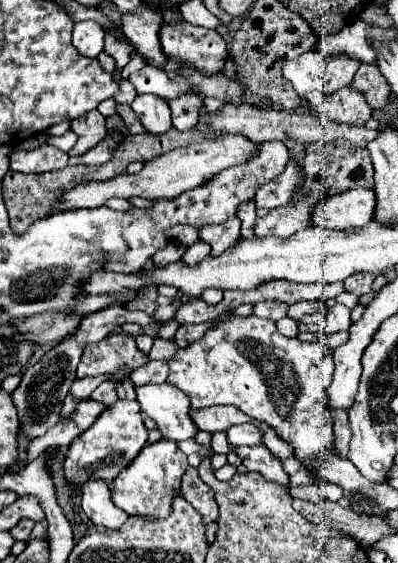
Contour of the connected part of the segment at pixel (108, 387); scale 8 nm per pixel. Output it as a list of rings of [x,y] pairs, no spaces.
[[[107,381],[107,383],[101,383],[93,393],[91,393],[91,399],[99,401],[99,403],[105,403],[105,405],[111,405],[117,401],[117,391],[115,391],[115,383]]]

